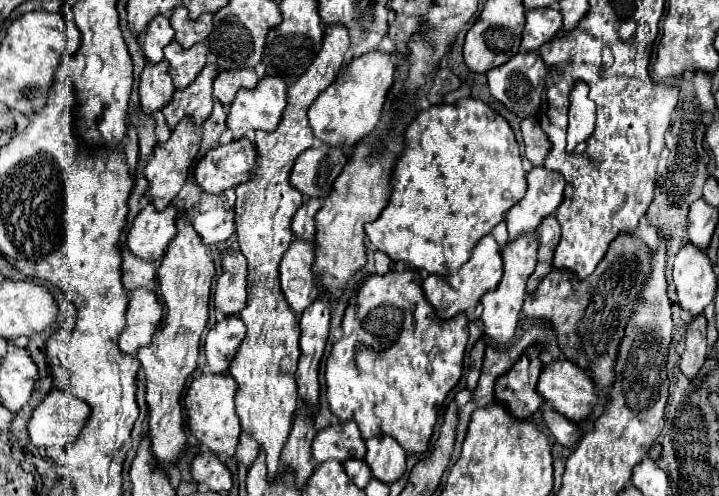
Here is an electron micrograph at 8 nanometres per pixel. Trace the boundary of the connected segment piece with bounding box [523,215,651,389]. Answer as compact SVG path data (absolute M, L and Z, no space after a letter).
M549 215L543 219L537 231L539 261L527 281L529 295L523 303L523 313L525 317L549 319L557 331L563 355L581 367L593 379L597 389L605 389L615 381L615 359L619 355L619 343L625 335L625 325L629 323L637 303L641 303L641 291L647 275L651 275L651 247L633 233L623 233L611 241L601 263L603 267L595 269L587 279L581 281L569 269L553 269L553 251L559 243L559 237L559 221Z

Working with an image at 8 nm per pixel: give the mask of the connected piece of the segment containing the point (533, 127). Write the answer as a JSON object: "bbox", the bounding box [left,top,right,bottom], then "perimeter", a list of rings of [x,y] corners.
{"bbox":[521,119,551,165],"perimeter":[[[525,119],[521,123],[521,133],[523,133],[523,143],[525,143],[525,157],[533,165],[543,165],[545,155],[551,149],[551,143],[543,129],[539,127],[537,119]]]}

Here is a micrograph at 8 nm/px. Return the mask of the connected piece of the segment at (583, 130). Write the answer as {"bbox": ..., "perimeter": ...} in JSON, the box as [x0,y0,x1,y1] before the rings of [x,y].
{"bbox":[567,81,595,151],"perimeter":[[[577,81],[571,91],[569,107],[569,133],[567,149],[573,151],[581,141],[585,141],[595,129],[595,103],[587,97],[589,87],[583,81]]]}

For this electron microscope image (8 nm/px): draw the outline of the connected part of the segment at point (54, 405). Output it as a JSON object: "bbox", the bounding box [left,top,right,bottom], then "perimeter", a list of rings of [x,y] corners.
{"bbox":[29,389,91,447],"perimeter":[[[53,389],[31,415],[29,439],[35,447],[69,445],[79,439],[87,415],[91,415],[87,403],[63,389]]]}

